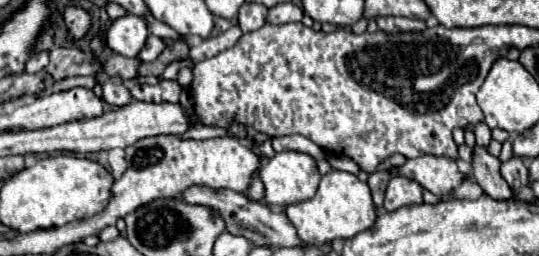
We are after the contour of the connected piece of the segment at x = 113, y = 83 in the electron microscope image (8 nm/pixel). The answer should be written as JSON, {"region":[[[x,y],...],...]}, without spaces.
{"region":[[[106,76],[106,80],[102,82],[102,88],[104,88],[104,100],[110,104],[126,106],[132,102],[132,94],[124,86],[124,80],[120,76]]]}

